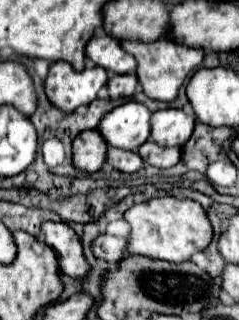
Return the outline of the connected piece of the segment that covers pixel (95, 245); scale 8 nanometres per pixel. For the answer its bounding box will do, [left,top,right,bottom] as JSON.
[91,235,127,267]

